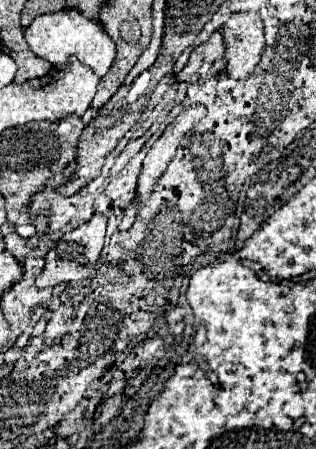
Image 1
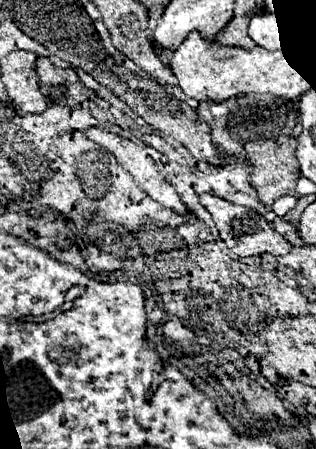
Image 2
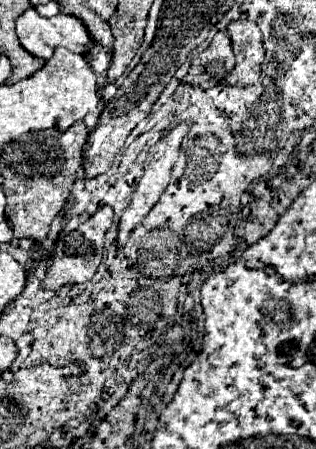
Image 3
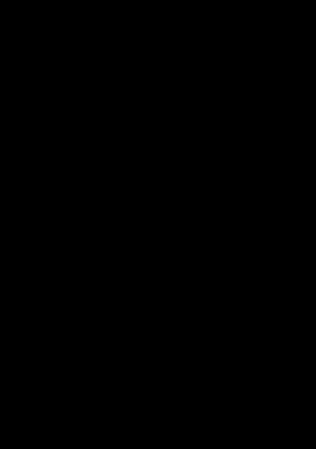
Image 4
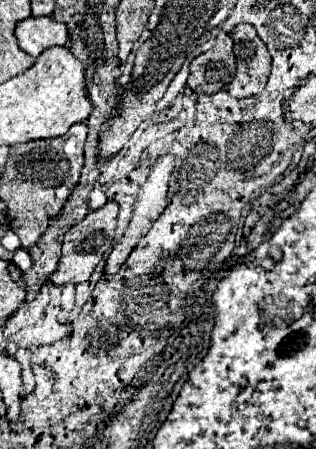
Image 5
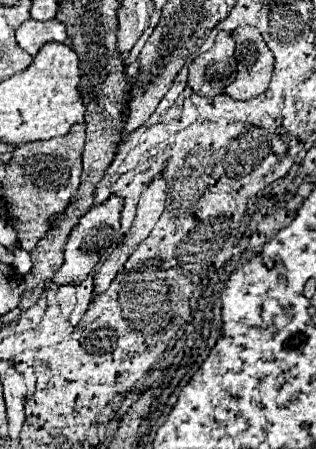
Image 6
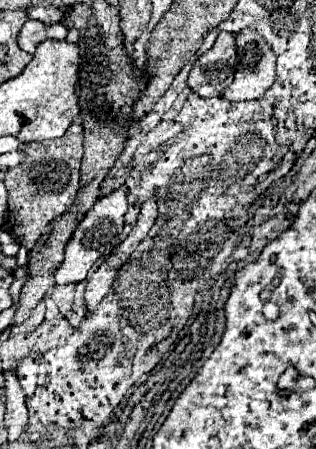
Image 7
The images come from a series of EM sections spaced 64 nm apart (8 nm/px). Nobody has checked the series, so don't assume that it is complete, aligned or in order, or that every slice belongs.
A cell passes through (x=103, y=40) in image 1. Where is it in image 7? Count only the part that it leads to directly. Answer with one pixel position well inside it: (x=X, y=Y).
(x=34, y=33)

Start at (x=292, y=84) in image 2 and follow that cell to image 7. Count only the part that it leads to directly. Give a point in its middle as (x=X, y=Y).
(x=40, y=104)

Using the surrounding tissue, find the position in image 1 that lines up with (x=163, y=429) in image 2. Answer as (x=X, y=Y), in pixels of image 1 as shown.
(x=212, y=422)

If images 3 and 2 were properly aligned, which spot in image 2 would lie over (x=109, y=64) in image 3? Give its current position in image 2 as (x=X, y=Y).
(x=157, y=57)

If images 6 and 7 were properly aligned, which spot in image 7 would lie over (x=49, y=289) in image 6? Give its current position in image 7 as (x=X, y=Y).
(x=49, y=289)

